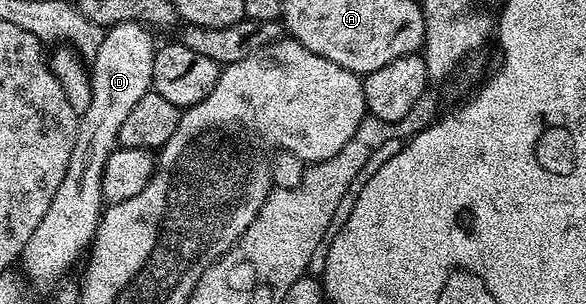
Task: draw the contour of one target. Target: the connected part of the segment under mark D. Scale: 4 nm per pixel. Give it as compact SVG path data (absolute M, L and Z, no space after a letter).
M120 23L119 25L115 25L114 27L108 28L108 30L105 31L105 36L103 37L103 45L99 45L99 53L95 53L95 57L93 58L93 60L91 60L91 70L89 73L89 84L91 85L91 105L87 105L87 109L80 116L79 122L77 124L77 136L75 137L75 149L71 149L71 161L67 161L67 174L65 174L65 176L63 177L63 185L59 185L59 189L55 189L55 198L53 198L51 200L51 205L47 209L47 214L43 216L43 221L39 221L39 229L35 229L35 233L31 233L31 241L27 241L27 245L23 249L23 253L21 254L21 258L19 260L19 267L22 267L22 269L20 268L20 270L23 272L24 278L26 280L28 280L28 282L30 284L33 284L33 283L57 283L57 282L58 282L57 284L60 284L62 282L62 280L60 281L60 279L63 278L64 275L68 273L69 266L71 266L72 263L75 262L76 259L80 257L80 255L82 258L83 252L93 242L93 234L95 234L95 232L97 232L97 223L101 219L101 212L103 210L103 200L101 198L101 182L103 181L103 165L107 165L107 157L118 146L117 138L119 137L119 129L123 126L123 121L125 120L125 118L131 114L131 108L133 108L134 105L136 105L136 103L138 103L138 101L141 100L142 97L144 95L146 95L146 93L148 93L149 90L153 86L153 52L155 50L155 42L153 43L153 39L151 36L149 36L149 34L151 34L150 28L148 26L142 25L140 23Z

